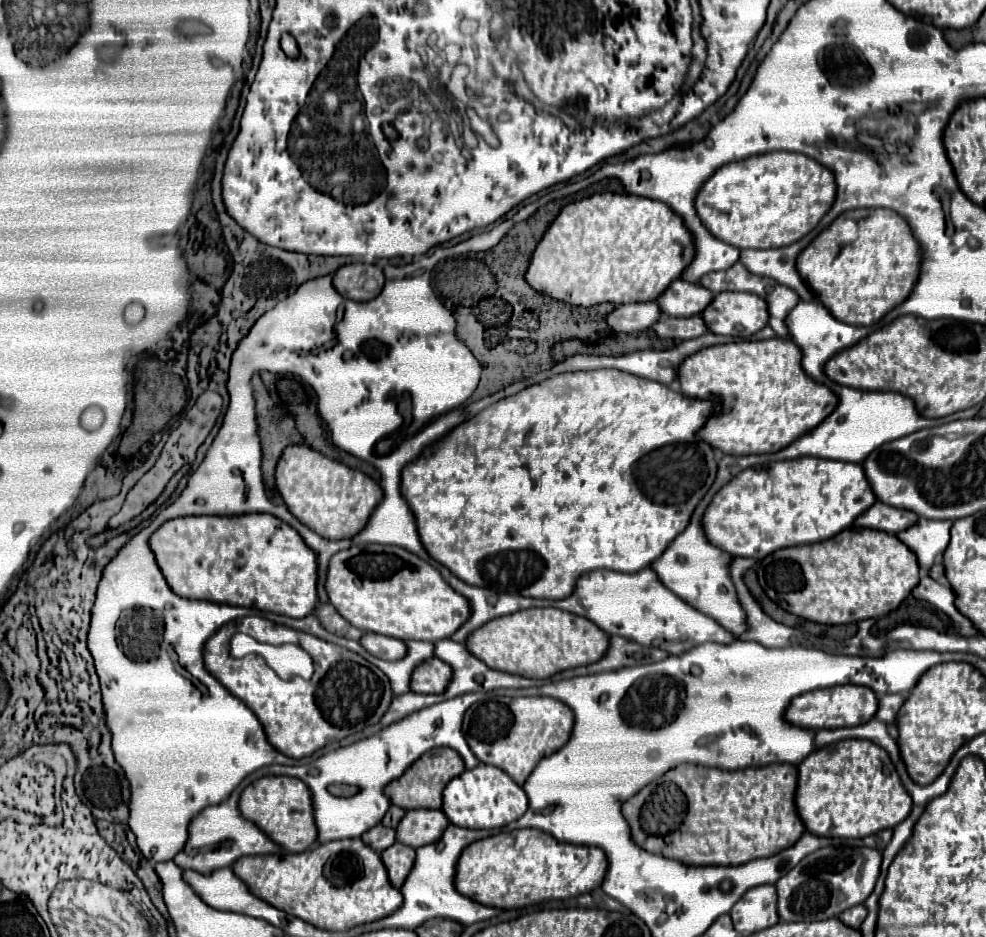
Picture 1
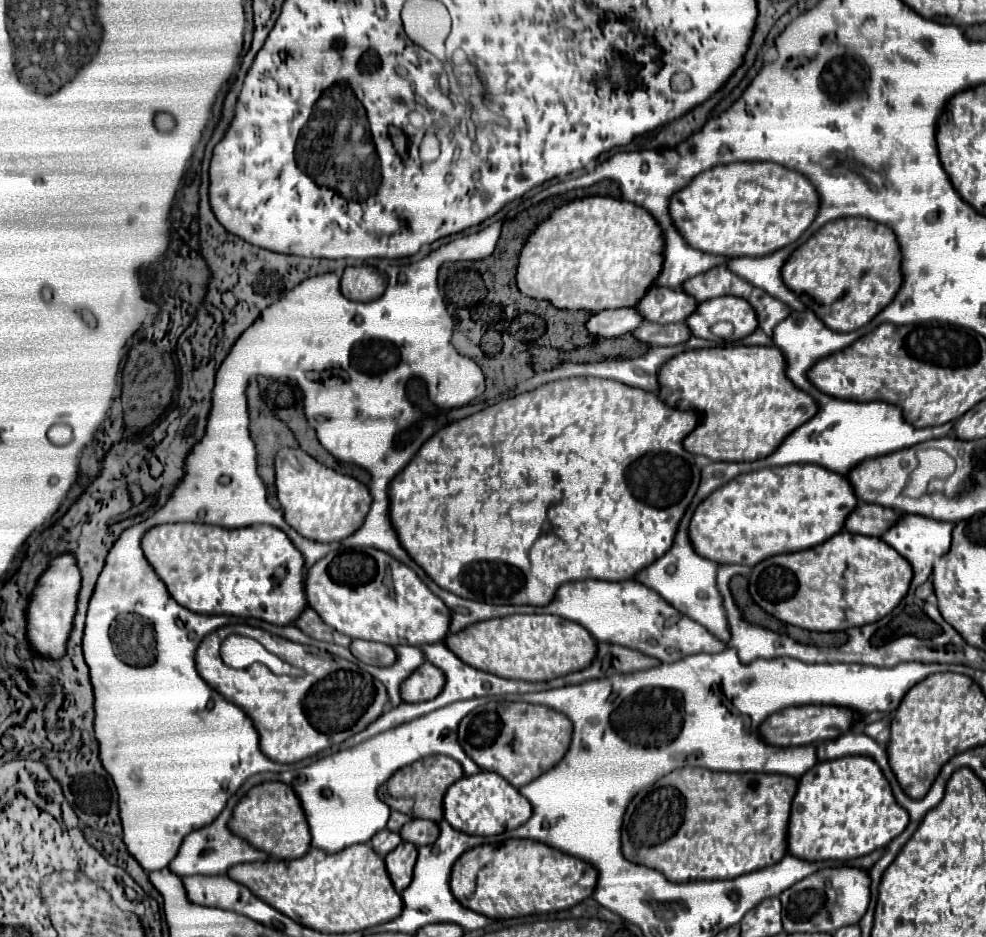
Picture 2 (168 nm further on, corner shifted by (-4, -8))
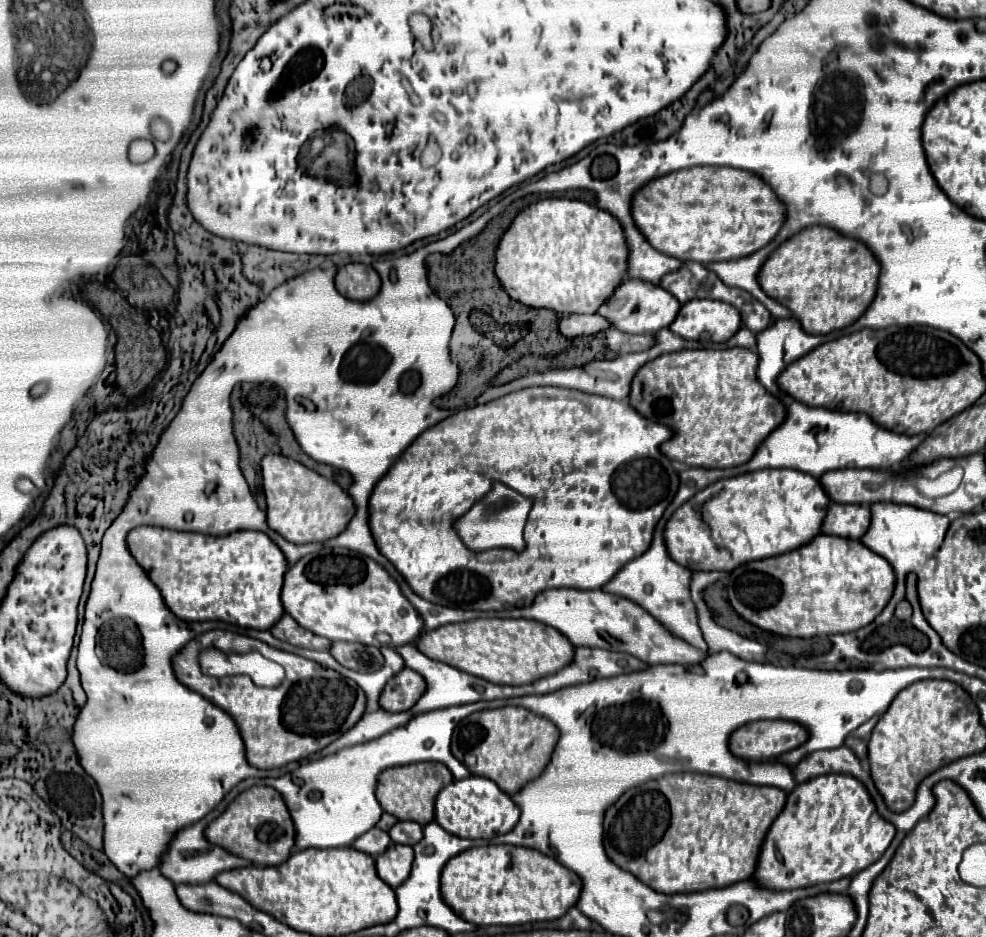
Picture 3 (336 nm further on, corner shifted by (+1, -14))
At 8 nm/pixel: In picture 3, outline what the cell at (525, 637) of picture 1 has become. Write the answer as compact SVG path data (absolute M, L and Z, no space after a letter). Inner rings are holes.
M476 618L458 624L446 624L428 630L418 638L416 648L438 662L446 662L462 672L484 678L494 684L530 684L540 676L554 674L570 664L574 646L552 626L514 618Z

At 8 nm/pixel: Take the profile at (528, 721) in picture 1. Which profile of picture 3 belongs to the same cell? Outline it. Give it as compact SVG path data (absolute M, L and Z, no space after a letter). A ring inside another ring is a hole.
M504 706L466 716L466 720L454 728L452 754L456 760L466 762L472 774L486 776L494 780L502 792L514 794L526 782L540 776L552 756L558 738L560 732L550 720L536 716L534 712L520 706Z

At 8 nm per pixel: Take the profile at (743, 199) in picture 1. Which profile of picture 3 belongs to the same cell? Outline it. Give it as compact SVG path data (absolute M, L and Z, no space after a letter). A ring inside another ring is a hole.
M720 166L676 170L646 182L630 200L630 214L646 242L662 254L700 264L734 260L764 248L784 222L784 204L756 174Z

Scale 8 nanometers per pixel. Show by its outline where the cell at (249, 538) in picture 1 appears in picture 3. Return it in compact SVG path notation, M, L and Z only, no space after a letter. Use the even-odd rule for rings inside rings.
M138 526L128 534L126 542L130 554L158 586L170 612L180 620L222 620L242 628L270 630L284 614L280 590L288 562L282 550L262 532L246 530L216 538Z

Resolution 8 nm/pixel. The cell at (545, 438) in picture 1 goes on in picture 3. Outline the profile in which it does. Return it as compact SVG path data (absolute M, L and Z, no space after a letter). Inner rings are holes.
M532 386L532 388L522 388L516 392L510 392L502 398L496 398L488 404L478 404L474 408L460 410L458 414L438 422L436 426L424 430L406 450L404 454L394 462L394 468L386 472L386 476L374 486L372 496L370 496L370 506L368 506L368 522L372 536L376 532L376 544L382 556L386 556L396 570L406 578L408 586L424 600L430 600L434 604L450 606L450 608L462 608L462 610L500 610L500 608L514 608L514 606L526 606L534 596L546 588L602 588L626 562L634 560L634 556L642 556L646 548L650 546L650 534L654 534L654 524L662 518L662 512L674 498L678 490L678 474L674 468L668 470L668 462L660 452L660 444L666 442L672 436L670 428L654 424L646 420L644 416L638 416L634 408L626 400L610 400L604 396L594 396L594 394L584 394L578 390L568 390L568 388L556 388L556 386ZM490 482L504 482L512 490L520 492L522 496L534 496L534 506L530 510L524 536L526 536L526 552L520 552L514 556L514 552L506 552L506 548L490 550L490 552L480 552L474 554L464 548L462 540L458 540L458 534L452 528L452 520L458 516L466 514L470 506L480 500L488 490Z

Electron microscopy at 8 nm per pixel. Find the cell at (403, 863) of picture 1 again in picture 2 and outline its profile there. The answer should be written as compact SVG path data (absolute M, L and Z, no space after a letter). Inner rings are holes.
M401 842L391 854L385 856L387 872L391 876L395 890L403 892L409 886L409 882L413 878L415 860L417 860L417 846L409 844L409 842Z

